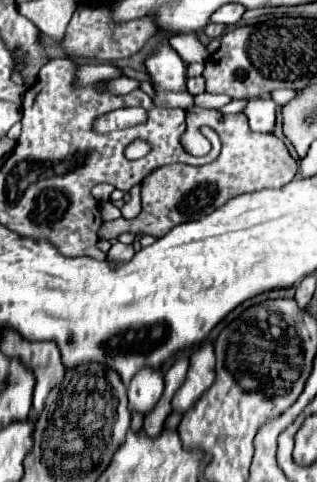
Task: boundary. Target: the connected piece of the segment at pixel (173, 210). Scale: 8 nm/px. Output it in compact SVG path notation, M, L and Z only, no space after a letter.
M191 106L187 110L187 122L207 124L209 128L215 128L223 144L219 158L205 166L169 164L155 170L141 182L143 212L133 220L117 218L113 222L103 222L103 226L99 228L99 238L113 240L119 238L123 232L131 232L135 236L149 234L153 238L163 238L173 226L203 218L233 196L265 188L281 188L283 184L289 184L293 180L297 172L297 160L291 158L283 140L279 140L273 134L251 132L247 116L243 112L223 114L219 110L205 110L199 106Z

